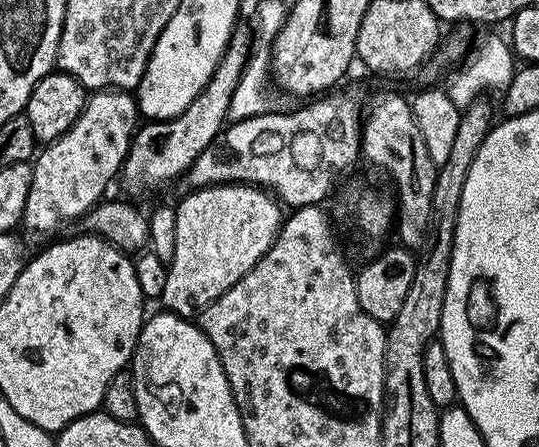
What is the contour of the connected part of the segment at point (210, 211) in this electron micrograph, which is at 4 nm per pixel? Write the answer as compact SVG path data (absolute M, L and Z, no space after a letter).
M210 184L190 193L176 205L175 254L159 299L164 311L186 318L196 317L215 298L227 294L257 265L275 242L283 219L277 197L252 184Z

